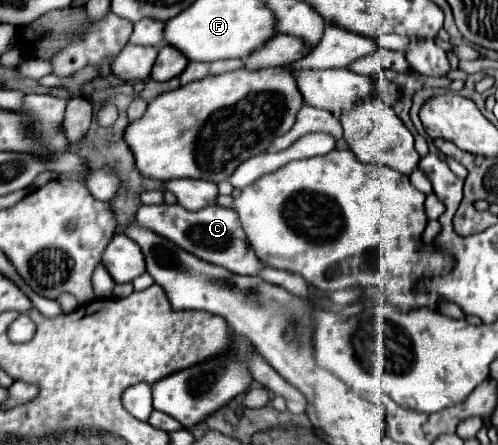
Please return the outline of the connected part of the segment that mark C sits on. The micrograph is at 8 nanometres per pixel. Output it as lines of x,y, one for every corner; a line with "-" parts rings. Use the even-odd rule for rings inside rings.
180,204
140,206
140,210
136,214
136,222
144,224
152,232
172,240
182,250
198,256
200,260
222,266
232,274
252,276
266,266
254,256
254,252
250,252
250,246
246,244
246,236
242,234
242,226
238,224
238,214
232,208
222,208
218,204
212,204
202,210
190,212
190,210
182,208

